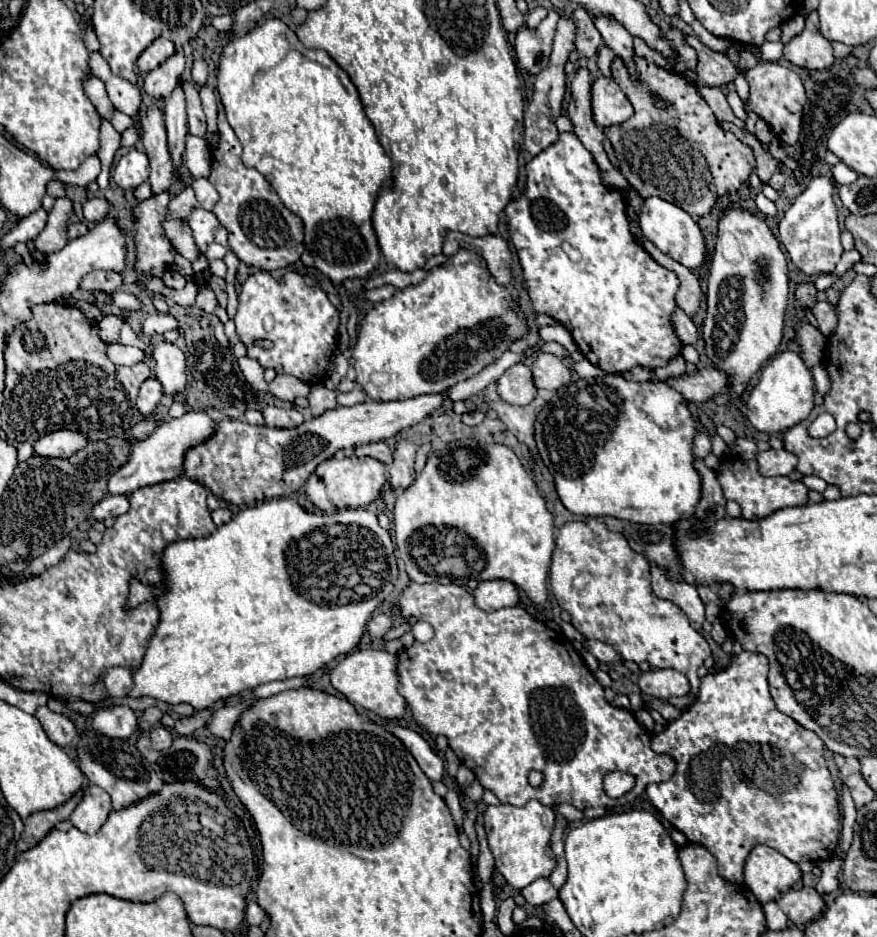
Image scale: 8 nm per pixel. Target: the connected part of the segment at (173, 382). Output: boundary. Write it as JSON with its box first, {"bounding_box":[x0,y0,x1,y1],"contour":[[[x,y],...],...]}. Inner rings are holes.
{"bounding_box":[150,341,186,395],"contour":[[[170,341],[150,345],[156,361],[156,379],[162,383],[166,395],[182,393],[186,387],[186,357],[182,349]]]}

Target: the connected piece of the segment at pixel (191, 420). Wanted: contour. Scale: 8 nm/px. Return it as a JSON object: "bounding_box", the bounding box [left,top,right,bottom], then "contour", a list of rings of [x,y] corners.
{"bounding_box":[106,411,216,495],"contour":[[[188,411],[178,419],[170,419],[162,423],[146,441],[136,441],[130,449],[130,455],[126,463],[110,477],[106,495],[118,495],[118,493],[132,493],[146,485],[156,485],[162,481],[170,481],[182,475],[182,453],[190,445],[198,445],[198,441],[206,441],[210,433],[214,433],[216,423],[200,411]]]}

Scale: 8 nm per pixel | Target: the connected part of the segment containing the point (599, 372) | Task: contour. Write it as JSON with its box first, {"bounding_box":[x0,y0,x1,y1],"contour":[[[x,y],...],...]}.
{"bounding_box":[570,359,606,379],"contour":[[[586,359],[576,361],[576,363],[570,363],[570,367],[574,367],[574,369],[578,371],[578,375],[584,377],[584,379],[590,379],[590,377],[604,377],[604,375],[606,375],[604,369],[600,369],[598,365],[592,365],[592,363],[586,361]]]}

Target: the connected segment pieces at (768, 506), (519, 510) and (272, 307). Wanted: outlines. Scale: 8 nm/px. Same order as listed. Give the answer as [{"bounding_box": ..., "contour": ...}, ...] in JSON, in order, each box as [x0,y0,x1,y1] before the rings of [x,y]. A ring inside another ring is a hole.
[{"bounding_box":[716,459,808,519],"contour":[[[724,459],[716,471],[716,477],[718,477],[718,483],[722,485],[724,497],[740,505],[744,519],[762,519],[778,509],[804,505],[808,499],[808,489],[802,481],[792,481],[788,477],[762,477],[758,473],[756,461]]]},{"bounding_box":[394,439,554,603],"contour":[[[470,439],[450,443],[432,451],[426,467],[414,483],[396,495],[394,531],[396,547],[406,565],[406,573],[416,583],[466,583],[468,579],[508,579],[534,603],[548,599],[546,579],[554,551],[554,517],[538,495],[530,473],[522,467],[512,449],[504,445],[480,445]]]},{"bounding_box":[234,271,340,385],"contour":[[[256,271],[240,287],[234,325],[236,325],[236,333],[240,335],[240,341],[246,345],[248,357],[256,359],[264,369],[274,367],[276,373],[294,375],[300,381],[312,385],[312,383],[320,383],[328,373],[328,361],[330,361],[332,353],[336,351],[336,333],[338,333],[338,325],[340,325],[340,313],[328,301],[322,287],[308,287],[300,273],[282,271],[282,275],[274,275],[268,271]],[[260,339],[272,341],[272,349],[260,347],[256,343]]]}]

